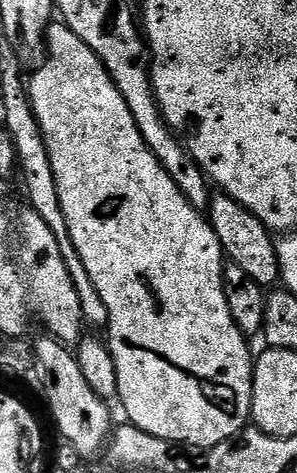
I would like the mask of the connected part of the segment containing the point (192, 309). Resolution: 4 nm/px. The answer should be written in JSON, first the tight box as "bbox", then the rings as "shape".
{"bbox":[28,21,254,449],"shape":[[[61,21],[51,22],[46,30],[46,60],[28,79],[28,90],[31,109],[39,123],[44,145],[47,146],[51,159],[52,173],[55,174],[56,192],[59,193],[60,205],[63,207],[64,219],[67,221],[65,234],[86,270],[89,286],[100,293],[100,301],[108,309],[108,346],[116,361],[116,381],[118,382],[117,402],[122,403],[122,411],[127,415],[129,426],[139,427],[152,437],[160,437],[166,443],[181,443],[191,449],[205,449],[220,445],[220,441],[228,441],[251,422],[250,406],[252,405],[252,385],[254,384],[254,359],[250,355],[247,336],[240,333],[236,321],[232,321],[232,309],[228,309],[228,297],[224,293],[224,252],[216,233],[210,227],[209,218],[196,210],[180,193],[176,181],[168,177],[164,165],[156,161],[154,154],[144,145],[144,137],[140,137],[140,129],[136,129],[136,121],[132,117],[132,109],[128,109],[124,97],[120,97],[120,89],[112,81],[112,77],[104,69],[100,57],[88,49],[76,33]]]}

